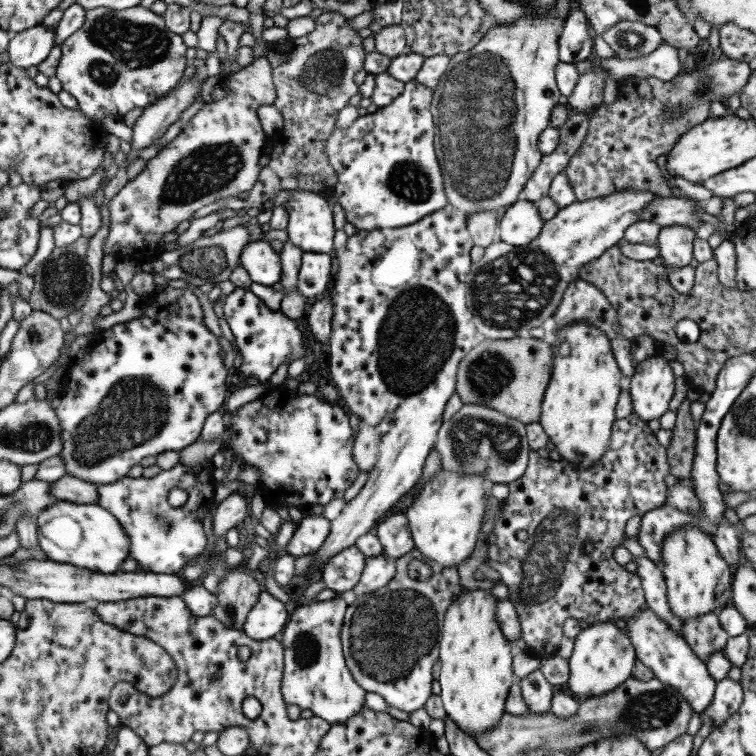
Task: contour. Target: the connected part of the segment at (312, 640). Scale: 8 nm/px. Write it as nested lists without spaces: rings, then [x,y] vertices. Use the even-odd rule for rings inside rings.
[[[335,595],[327,600],[312,600],[295,605],[283,627],[281,641],[283,666],[280,692],[285,704],[295,704],[300,710],[311,710],[327,724],[346,721],[359,713],[364,694],[351,676],[342,654],[339,628],[349,597]]]

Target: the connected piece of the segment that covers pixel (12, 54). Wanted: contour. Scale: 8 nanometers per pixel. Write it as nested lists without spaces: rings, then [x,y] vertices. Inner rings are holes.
[[[38,26],[12,34],[6,48],[7,60],[15,68],[29,68],[43,62],[49,52],[55,49],[53,31]]]

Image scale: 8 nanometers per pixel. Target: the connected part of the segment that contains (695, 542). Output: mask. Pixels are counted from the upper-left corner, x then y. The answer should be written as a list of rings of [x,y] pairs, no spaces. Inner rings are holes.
[[[730,514],[718,519],[713,536],[695,526],[679,526],[663,537],[661,571],[666,586],[666,601],[671,615],[681,622],[709,613],[718,606],[731,605],[730,577],[740,564],[740,529]]]

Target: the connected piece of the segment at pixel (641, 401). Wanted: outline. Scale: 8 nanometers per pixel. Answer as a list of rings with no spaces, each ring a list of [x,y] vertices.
[[[657,352],[637,363],[627,391],[632,413],[645,423],[658,420],[668,410],[674,380],[669,363]]]

